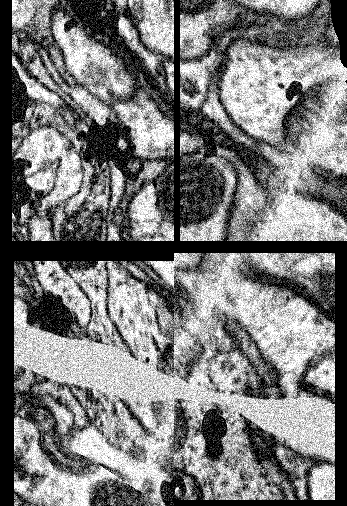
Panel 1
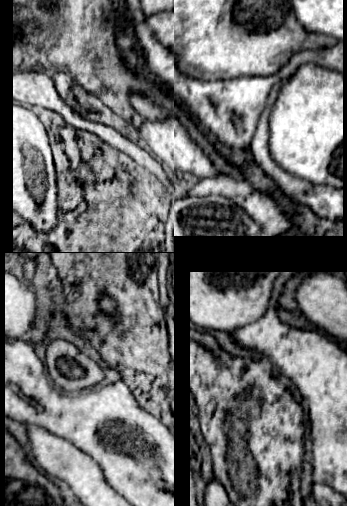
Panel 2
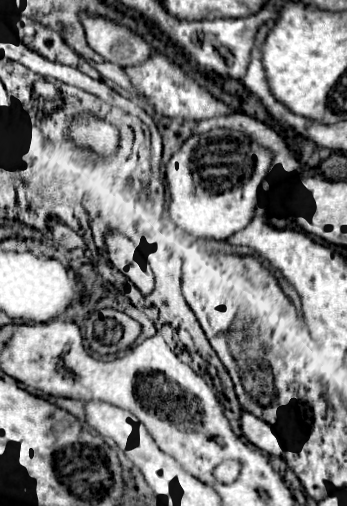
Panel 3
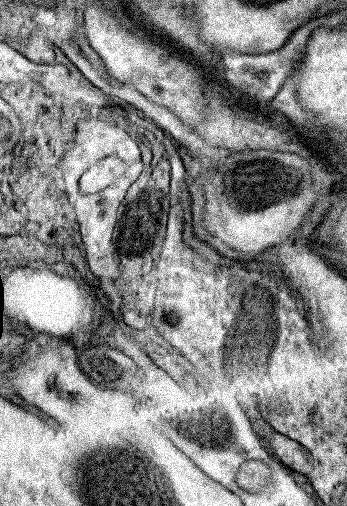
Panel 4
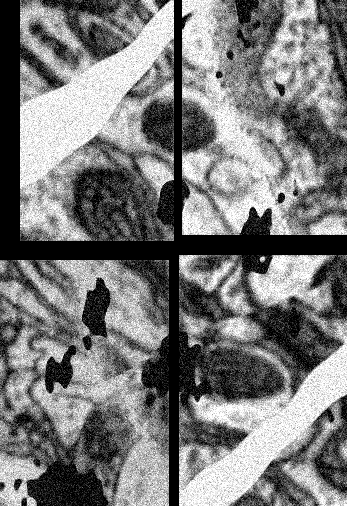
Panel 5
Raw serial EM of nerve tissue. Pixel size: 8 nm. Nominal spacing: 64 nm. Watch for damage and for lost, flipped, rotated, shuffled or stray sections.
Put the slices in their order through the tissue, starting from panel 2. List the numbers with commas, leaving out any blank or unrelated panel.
2, 3, 1, 4, 5

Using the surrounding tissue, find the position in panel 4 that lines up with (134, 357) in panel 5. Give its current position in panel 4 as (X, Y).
(188, 140)

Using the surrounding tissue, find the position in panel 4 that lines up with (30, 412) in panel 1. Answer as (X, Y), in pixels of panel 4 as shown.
(90, 355)

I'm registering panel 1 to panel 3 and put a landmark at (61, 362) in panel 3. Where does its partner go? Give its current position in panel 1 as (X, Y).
(22, 458)

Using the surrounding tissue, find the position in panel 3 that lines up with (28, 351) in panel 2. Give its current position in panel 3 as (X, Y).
(65, 323)

